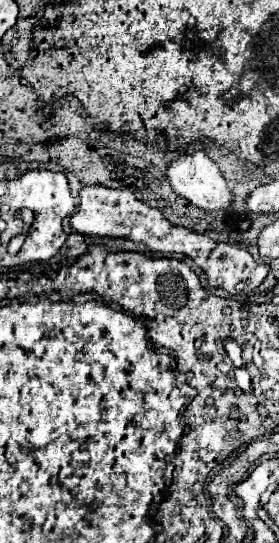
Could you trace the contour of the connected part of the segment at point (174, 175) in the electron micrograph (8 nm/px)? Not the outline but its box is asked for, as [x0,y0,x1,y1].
[166,150,234,212]

